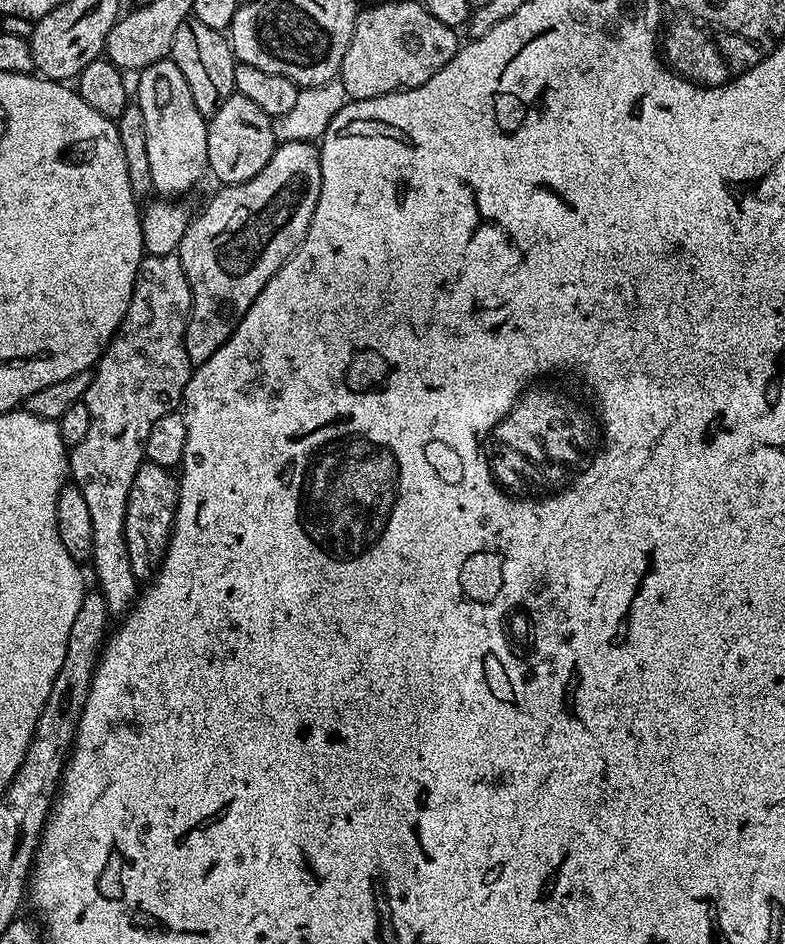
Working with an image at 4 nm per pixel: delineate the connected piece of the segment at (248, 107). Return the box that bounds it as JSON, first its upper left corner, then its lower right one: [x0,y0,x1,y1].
[207,93,278,184]

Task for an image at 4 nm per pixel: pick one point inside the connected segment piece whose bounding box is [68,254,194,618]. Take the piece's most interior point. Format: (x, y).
(143, 373)

